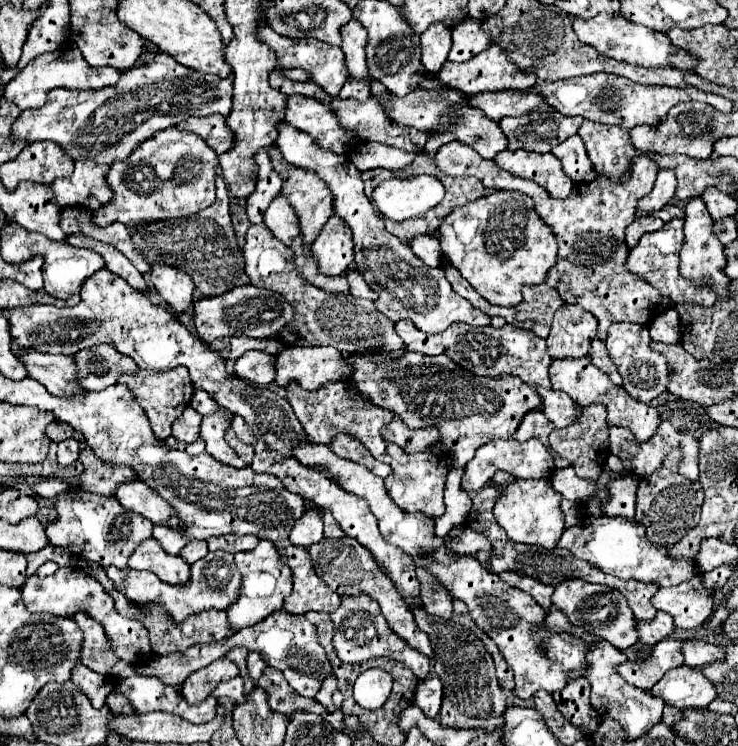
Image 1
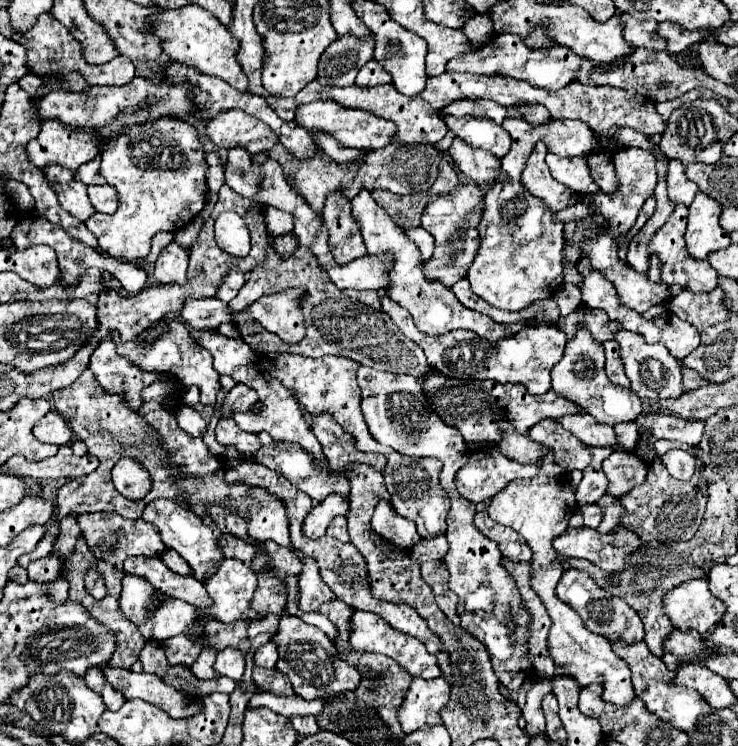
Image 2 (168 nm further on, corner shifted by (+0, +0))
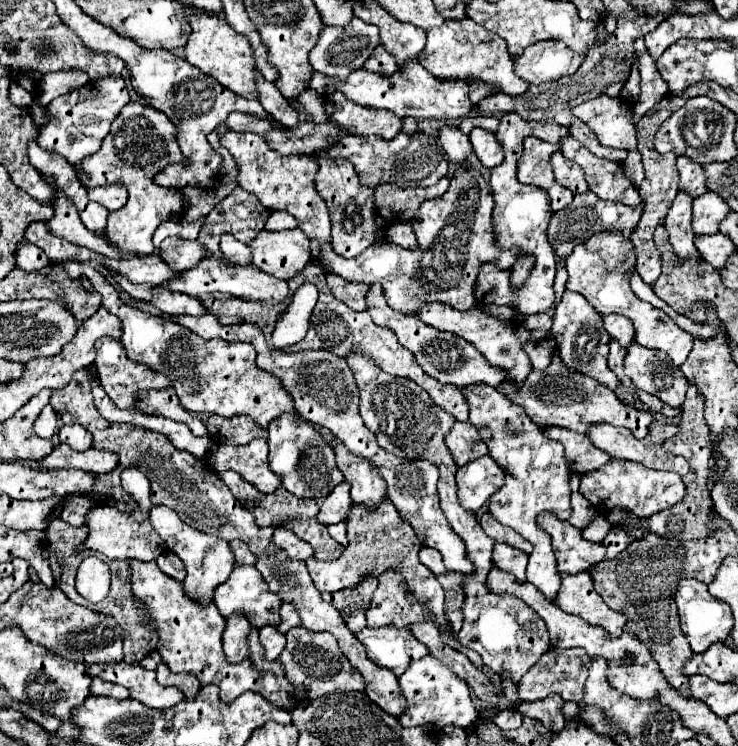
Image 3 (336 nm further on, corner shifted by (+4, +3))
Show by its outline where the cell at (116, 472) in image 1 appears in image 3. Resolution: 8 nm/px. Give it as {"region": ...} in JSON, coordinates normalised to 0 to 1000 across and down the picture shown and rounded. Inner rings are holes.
{"region":[[[107,496],[99,501],[96,515],[91,515],[85,523],[75,523],[69,531],[69,544],[75,547],[75,552],[80,555],[85,568],[93,566],[104,566],[110,568],[115,576],[121,576],[126,582],[126,601],[134,603],[150,603],[156,609],[161,609],[161,627],[156,627],[148,635],[137,635],[131,638],[131,649],[126,654],[126,660],[121,662],[123,670],[129,676],[142,676],[142,678],[153,678],[164,686],[175,686],[183,681],[183,670],[180,665],[175,665],[167,651],[164,651],[164,633],[169,627],[188,627],[205,646],[205,673],[207,676],[221,676],[229,678],[240,686],[240,692],[256,702],[259,708],[278,713],[278,716],[289,716],[297,718],[302,724],[329,724],[337,737],[346,743],[348,748],[348,764],[356,769],[359,780],[364,783],[367,794],[375,796],[383,807],[394,807],[400,810],[400,818],[405,820],[411,839],[416,845],[424,847],[449,847],[465,877],[470,879],[470,885],[492,903],[495,909],[495,930],[522,954],[527,954],[530,960],[541,962],[549,952],[551,952],[551,938],[541,922],[538,906],[511,890],[505,890],[497,877],[492,863],[481,855],[478,847],[473,847],[462,820],[457,820],[457,815],[451,815],[446,807],[440,807],[435,802],[435,794],[427,788],[424,777],[419,775],[416,759],[408,751],[392,751],[392,745],[386,743],[386,737],[375,735],[370,729],[370,705],[364,708],[354,708],[346,702],[343,689],[327,676],[321,673],[321,668],[313,662],[313,657],[299,649],[297,638],[291,630],[286,630],[283,625],[272,622],[267,614],[256,611],[256,606],[240,603],[234,601],[234,595],[229,595],[229,590],[221,582],[196,576],[196,574],[186,574],[180,568],[150,568],[145,566],[129,547],[126,542],[126,531],[123,531],[123,507],[121,499]]]}

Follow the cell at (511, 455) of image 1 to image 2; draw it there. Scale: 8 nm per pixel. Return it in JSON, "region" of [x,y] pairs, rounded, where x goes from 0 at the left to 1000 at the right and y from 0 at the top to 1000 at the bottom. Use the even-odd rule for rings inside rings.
{"region":[[[657,599],[657,602],[644,605],[638,610],[638,615],[630,621],[630,626],[625,626],[619,631],[617,650],[619,650],[619,658],[622,658],[625,666],[636,669],[638,674],[652,674],[652,672],[660,672],[663,666],[673,664],[690,645],[703,642],[703,639],[711,642],[711,639],[728,637],[728,629],[733,629],[733,618],[728,618],[728,621],[701,621],[698,615],[679,610],[679,605],[673,605],[673,599]]]}

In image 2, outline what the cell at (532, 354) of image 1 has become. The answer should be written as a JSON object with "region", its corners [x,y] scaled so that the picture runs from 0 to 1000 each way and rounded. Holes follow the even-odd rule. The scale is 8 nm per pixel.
{"region":[[[516,395],[519,417],[538,433],[543,446],[554,454],[560,454],[579,476],[579,487],[589,495],[595,495],[606,505],[625,505],[625,508],[668,508],[673,513],[709,513],[717,527],[738,527],[747,521],[747,492],[763,479],[763,468],[768,460],[768,452],[755,438],[711,438],[703,446],[679,454],[679,460],[663,462],[649,449],[641,449],[641,444],[619,441],[608,444],[595,452],[584,452],[570,446],[557,422],[543,414],[538,406],[533,406],[524,395]]]}

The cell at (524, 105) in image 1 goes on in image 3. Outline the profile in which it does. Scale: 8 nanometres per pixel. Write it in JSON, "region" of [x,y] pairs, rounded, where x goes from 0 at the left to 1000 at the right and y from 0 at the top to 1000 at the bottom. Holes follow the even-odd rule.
{"region":[[[565,78],[549,80],[549,91],[541,91],[533,102],[511,102],[508,97],[500,97],[495,91],[478,94],[470,107],[451,107],[446,102],[438,102],[427,97],[421,102],[419,118],[424,118],[430,126],[443,129],[443,123],[462,121],[473,134],[500,142],[500,145],[522,145],[535,150],[541,158],[560,155],[565,161],[570,158],[592,158],[592,161],[611,161],[611,158],[630,158],[641,147],[636,133],[636,117],[626,107],[592,107],[576,91],[568,86]]]}

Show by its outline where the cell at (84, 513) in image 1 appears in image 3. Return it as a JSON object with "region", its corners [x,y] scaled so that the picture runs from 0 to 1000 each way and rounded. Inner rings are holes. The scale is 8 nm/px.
{"region":[[[188,673],[188,678],[180,686],[159,686],[159,681],[129,678],[118,689],[121,718],[118,718],[115,729],[110,729],[110,735],[104,735],[104,740],[129,737],[129,740],[142,743],[150,751],[156,751],[156,748],[161,748],[161,751],[178,748],[178,751],[191,751],[191,753],[213,751],[213,745],[218,745],[218,740],[226,737],[226,729],[218,724],[218,718],[213,718],[213,713],[202,702],[205,678],[207,678],[205,673]]]}

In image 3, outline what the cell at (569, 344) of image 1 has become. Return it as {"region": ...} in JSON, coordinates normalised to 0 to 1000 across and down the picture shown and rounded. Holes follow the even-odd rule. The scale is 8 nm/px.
{"region":[[[836,421],[820,424],[820,442],[822,442],[825,450],[828,450],[831,456],[836,456],[844,466],[850,466],[852,461],[858,461],[858,434],[855,434],[852,426],[836,424]]]}

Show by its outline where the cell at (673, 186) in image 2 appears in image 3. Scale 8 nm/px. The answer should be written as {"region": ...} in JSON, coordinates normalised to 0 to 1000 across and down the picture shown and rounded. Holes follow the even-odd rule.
{"region":[[[920,209],[917,212],[917,225],[920,225],[920,233],[923,233],[923,244],[920,244],[920,252],[931,260],[936,260],[939,265],[950,263],[958,257],[955,252],[955,231],[953,231],[953,223],[928,212],[928,209]]]}

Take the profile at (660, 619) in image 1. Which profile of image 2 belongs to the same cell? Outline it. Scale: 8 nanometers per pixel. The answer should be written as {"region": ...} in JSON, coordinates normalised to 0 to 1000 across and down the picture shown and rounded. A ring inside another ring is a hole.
{"region":[[[912,843],[901,857],[901,878],[896,878],[896,886],[909,899],[917,897],[917,886],[923,883],[944,883],[947,889],[953,889],[953,883],[961,878],[950,878],[950,857],[953,854],[944,846]]]}

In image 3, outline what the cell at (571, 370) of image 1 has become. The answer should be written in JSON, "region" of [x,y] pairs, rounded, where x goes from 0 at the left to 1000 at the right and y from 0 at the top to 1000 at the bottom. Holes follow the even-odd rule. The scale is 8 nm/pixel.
{"region":[[[766,389],[763,402],[752,413],[747,445],[749,445],[749,453],[755,456],[755,472],[757,472],[760,483],[774,496],[782,496],[793,504],[801,504],[828,523],[833,523],[839,517],[836,504],[822,491],[822,472],[825,472],[828,450],[817,440],[817,424],[785,391]]]}

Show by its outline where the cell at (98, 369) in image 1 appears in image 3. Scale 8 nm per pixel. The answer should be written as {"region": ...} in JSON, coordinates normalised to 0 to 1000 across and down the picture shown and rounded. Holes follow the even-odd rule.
{"region":[[[137,453],[131,456],[129,461],[129,469],[131,469],[131,483],[129,483],[129,491],[131,491],[131,501],[134,501],[134,512],[137,517],[142,520],[145,531],[161,544],[161,547],[180,547],[183,544],[183,531],[186,525],[196,525],[196,523],[218,523],[218,520],[226,520],[229,517],[229,509],[213,499],[205,499],[199,491],[194,488],[186,488],[186,485],[178,485],[169,475],[169,466],[161,456],[153,456],[153,453]]]}

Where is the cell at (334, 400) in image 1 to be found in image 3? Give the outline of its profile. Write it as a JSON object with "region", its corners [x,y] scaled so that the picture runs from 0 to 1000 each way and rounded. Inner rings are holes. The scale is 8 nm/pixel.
{"region":[[[462,592],[451,595],[451,603],[457,611],[457,627],[476,649],[478,673],[492,676],[495,681],[514,678],[524,668],[524,654],[522,643],[514,641],[511,627],[500,625],[500,617],[476,609]]]}

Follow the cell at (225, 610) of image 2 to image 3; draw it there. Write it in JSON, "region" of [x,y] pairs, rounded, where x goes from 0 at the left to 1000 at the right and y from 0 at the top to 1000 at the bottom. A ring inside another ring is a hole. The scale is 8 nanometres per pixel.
{"region":[[[318,759],[318,764],[313,767],[313,772],[308,775],[308,780],[299,783],[299,786],[291,791],[291,802],[289,802],[289,804],[291,804],[297,820],[299,820],[305,828],[313,826],[316,820],[327,818],[329,823],[335,823],[335,828],[340,831],[340,836],[348,839],[348,842],[362,839],[362,836],[367,836],[367,839],[381,836],[381,834],[378,834],[378,815],[381,815],[383,807],[378,804],[378,799],[373,799],[373,796],[364,791],[362,780],[356,777],[356,772],[351,769],[351,764],[348,764],[346,759]]]}

